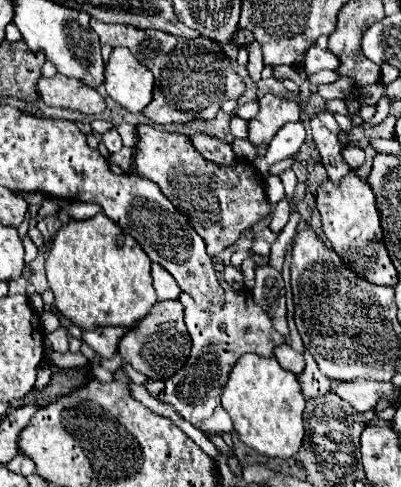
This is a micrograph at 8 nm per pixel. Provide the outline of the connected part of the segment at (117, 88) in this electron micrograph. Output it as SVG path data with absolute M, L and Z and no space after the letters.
M121 46L113 48L105 64L107 94L131 112L141 112L151 102L153 74L133 54Z

